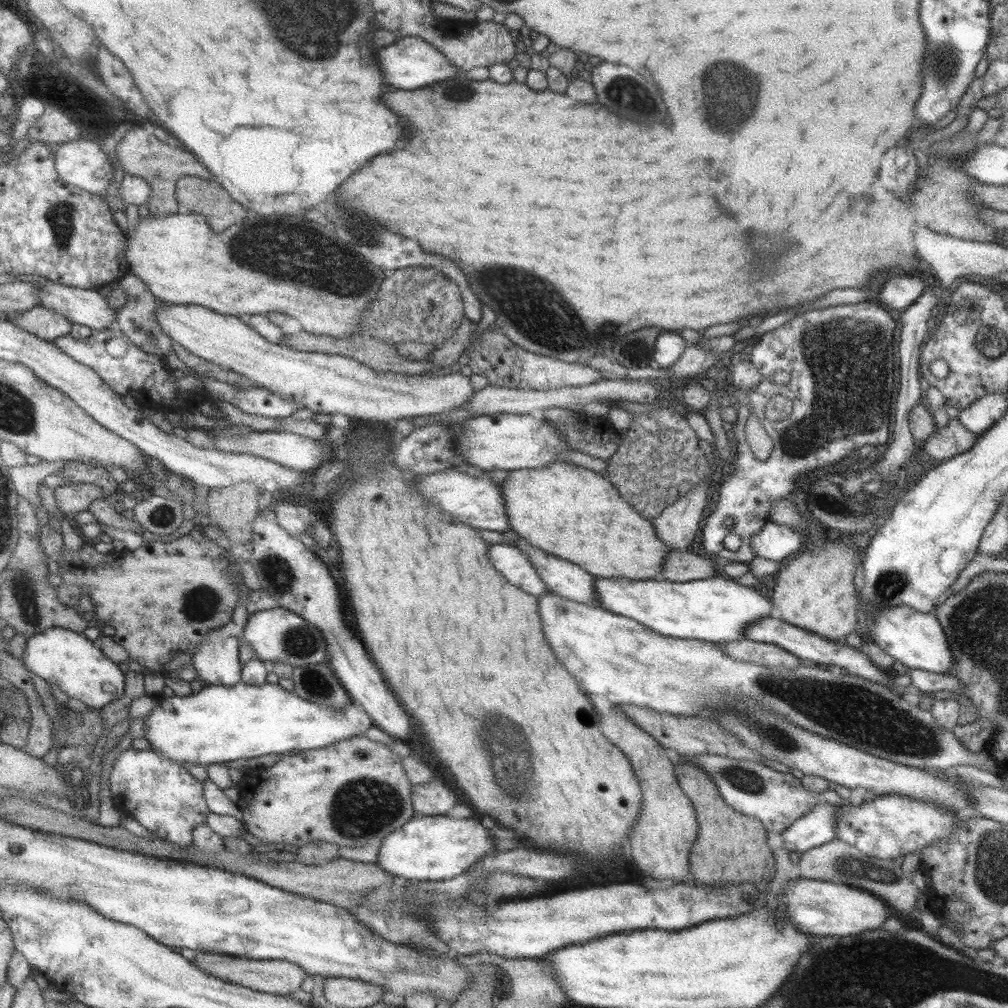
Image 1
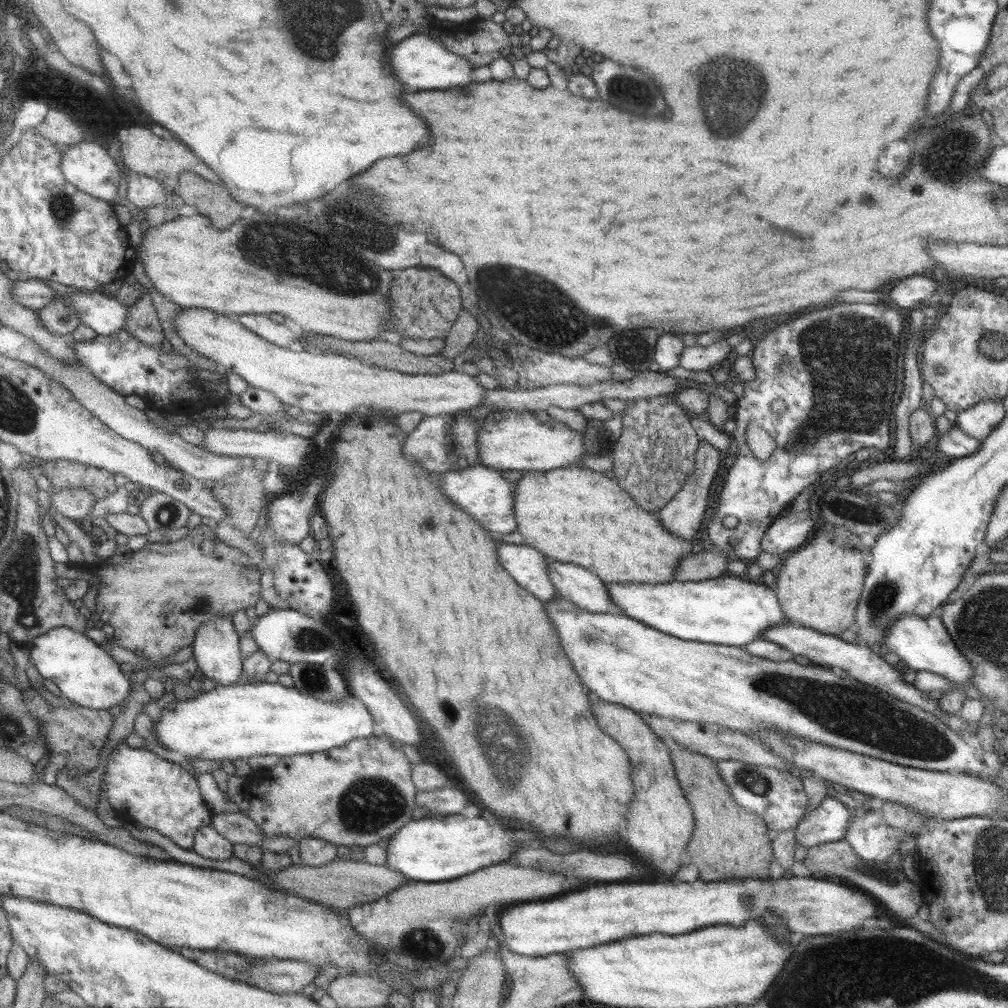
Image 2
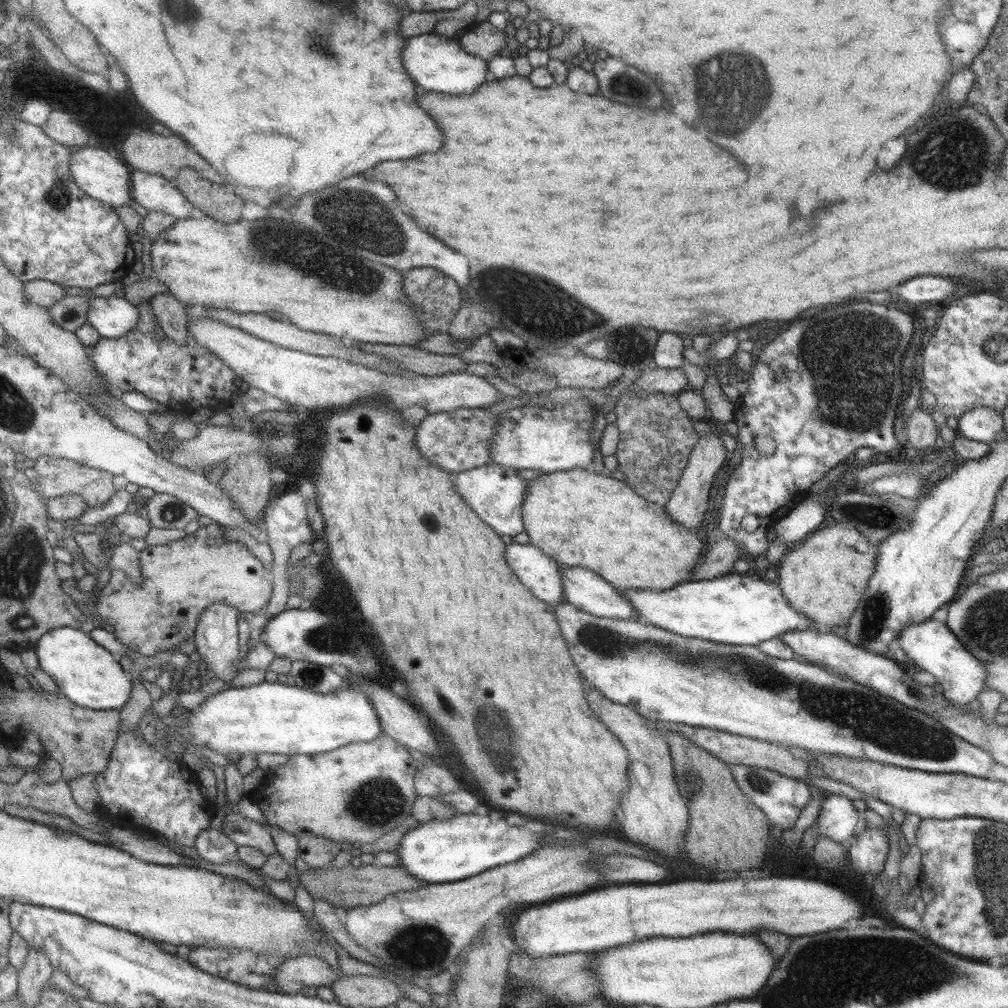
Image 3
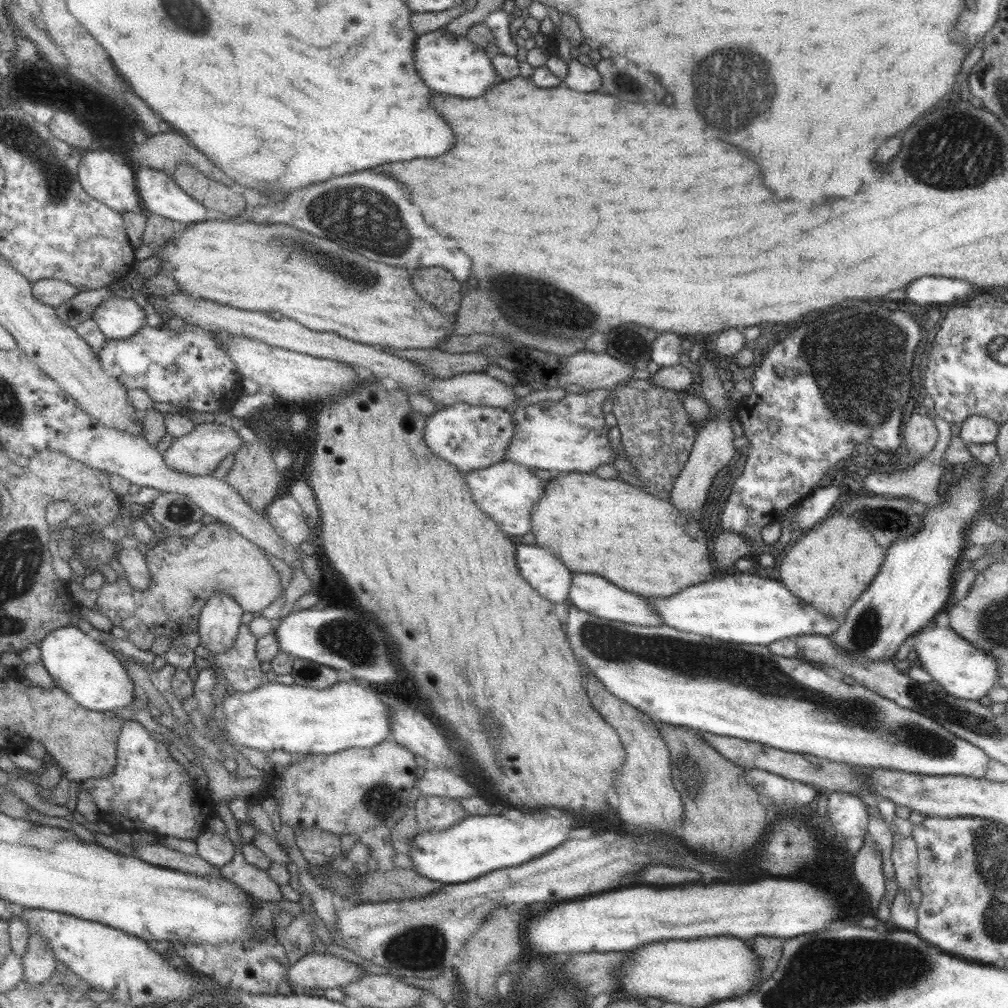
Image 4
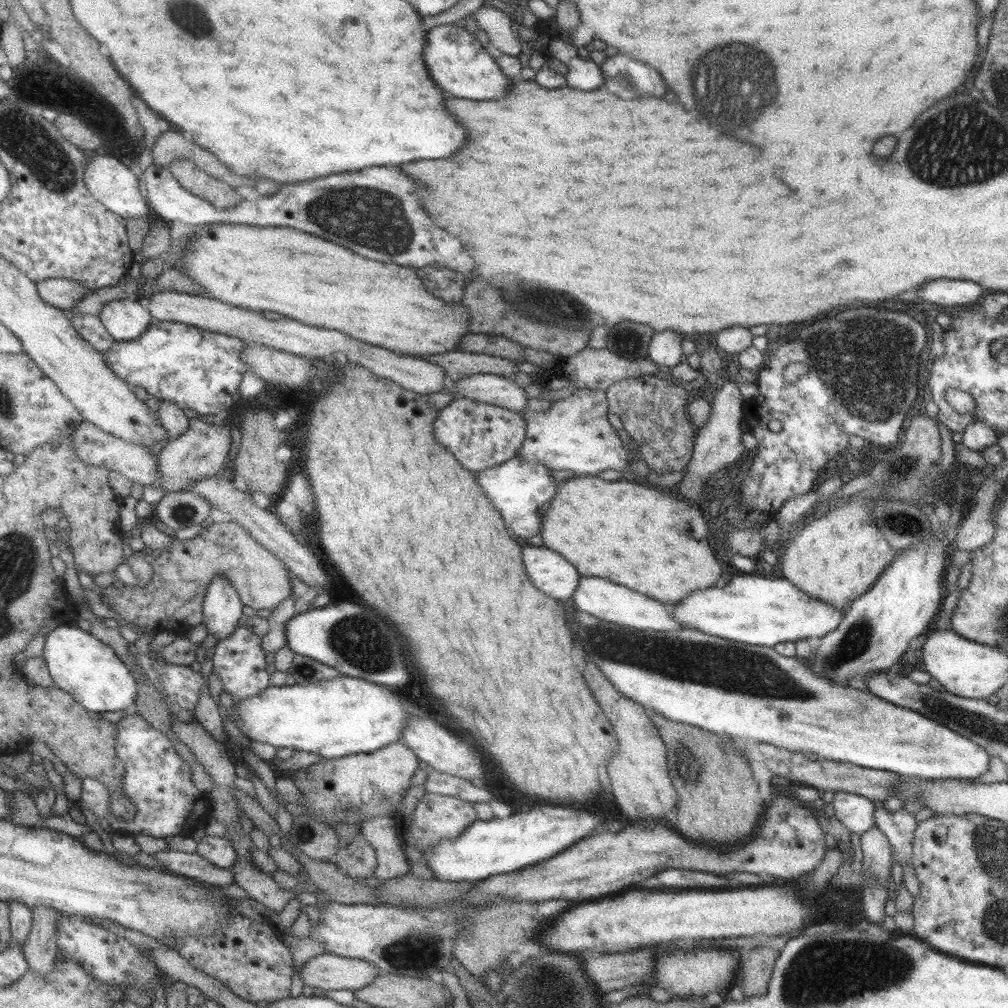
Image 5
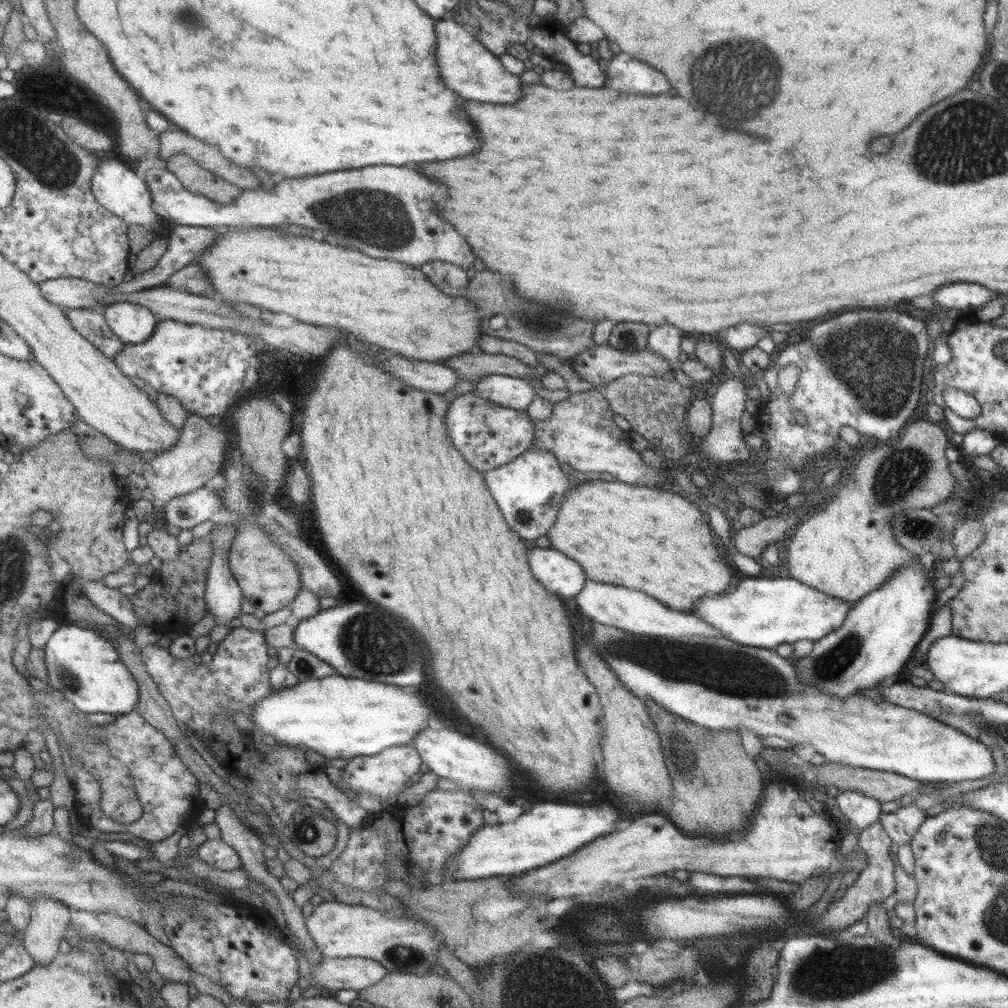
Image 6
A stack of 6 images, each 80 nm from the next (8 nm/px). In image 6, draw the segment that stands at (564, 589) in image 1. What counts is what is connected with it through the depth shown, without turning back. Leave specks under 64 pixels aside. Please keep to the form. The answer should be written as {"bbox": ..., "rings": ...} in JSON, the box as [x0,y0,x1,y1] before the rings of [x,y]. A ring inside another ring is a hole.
{"bbox":[573,580,719,639],"rings":[[[586,580],[582,589],[573,597],[579,610],[604,625],[615,626],[628,633],[651,636],[667,637],[668,639],[680,639],[683,637],[719,637],[718,630],[699,620],[696,614],[679,612],[657,602],[637,590],[627,590],[623,586],[611,586],[606,582]]]}

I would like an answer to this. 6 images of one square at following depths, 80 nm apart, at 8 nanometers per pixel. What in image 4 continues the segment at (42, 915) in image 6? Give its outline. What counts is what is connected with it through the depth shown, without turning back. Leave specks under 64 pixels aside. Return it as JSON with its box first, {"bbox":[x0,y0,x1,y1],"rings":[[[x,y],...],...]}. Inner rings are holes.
{"bbox":[22,933,55,986],"rings":[[[39,933],[29,934],[25,954],[22,956],[22,981],[28,986],[48,980],[55,971],[55,959],[49,945]]]}

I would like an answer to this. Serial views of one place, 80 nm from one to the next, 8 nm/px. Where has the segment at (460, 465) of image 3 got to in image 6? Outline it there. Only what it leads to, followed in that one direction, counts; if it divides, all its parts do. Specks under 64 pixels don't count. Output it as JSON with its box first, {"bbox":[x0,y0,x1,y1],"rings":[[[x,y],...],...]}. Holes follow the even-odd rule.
{"bbox":[445,393,533,471],"rings":[[[465,393],[449,402],[445,416],[446,435],[465,462],[477,471],[490,471],[512,462],[530,446],[533,421],[525,411],[493,404],[473,393]]]}

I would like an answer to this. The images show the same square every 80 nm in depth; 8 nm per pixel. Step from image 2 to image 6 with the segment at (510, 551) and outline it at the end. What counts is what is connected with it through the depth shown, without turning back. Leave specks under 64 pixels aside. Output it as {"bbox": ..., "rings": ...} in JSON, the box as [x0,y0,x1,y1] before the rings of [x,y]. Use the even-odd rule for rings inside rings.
{"bbox":[527,545,586,598],"rings":[[[528,545],[527,562],[533,578],[560,598],[573,598],[586,581],[581,567],[558,550]]]}

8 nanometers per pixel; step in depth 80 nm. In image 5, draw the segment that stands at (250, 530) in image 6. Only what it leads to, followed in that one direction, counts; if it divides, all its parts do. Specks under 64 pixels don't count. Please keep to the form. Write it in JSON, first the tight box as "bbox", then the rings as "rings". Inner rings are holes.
{"bbox":[100,520,291,635],"rings":[[[232,520],[201,528],[191,539],[179,540],[173,536],[164,549],[151,553],[154,558],[150,564],[152,577],[145,586],[123,585],[115,588],[109,585],[102,588],[100,594],[100,600],[119,616],[120,621],[135,624],[151,635],[165,630],[184,635],[197,626],[202,619],[206,588],[218,574],[230,582],[241,604],[253,610],[265,608],[271,611],[291,592],[286,566]]]}

